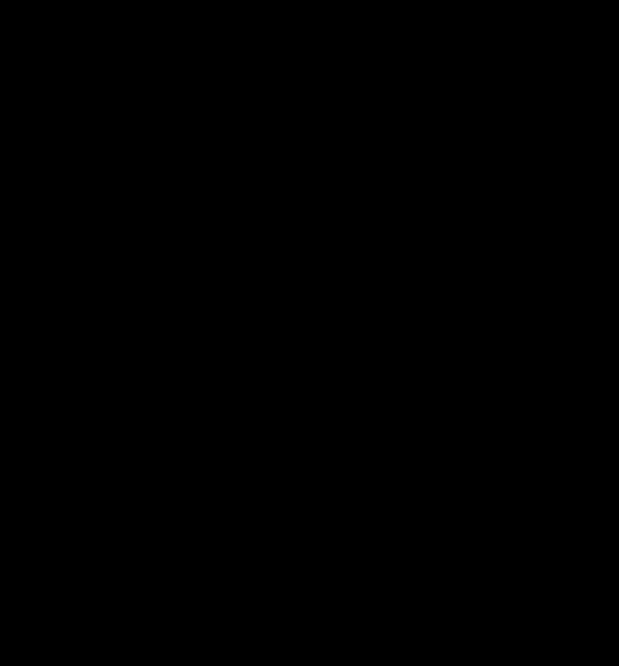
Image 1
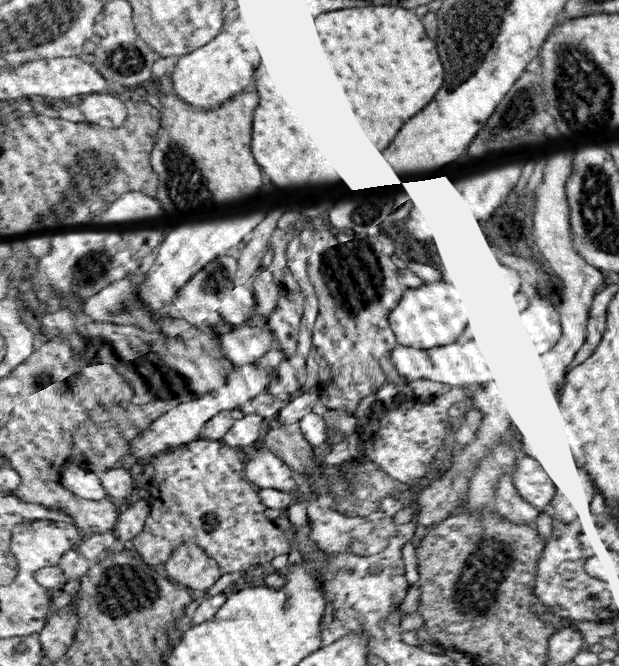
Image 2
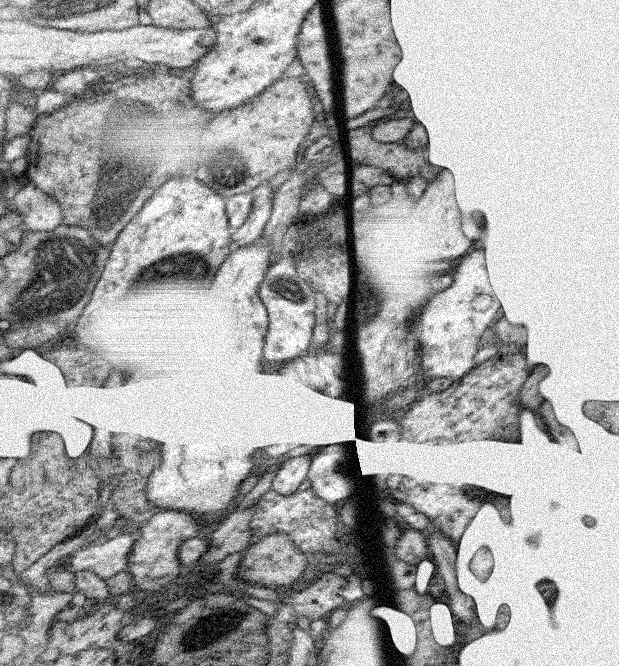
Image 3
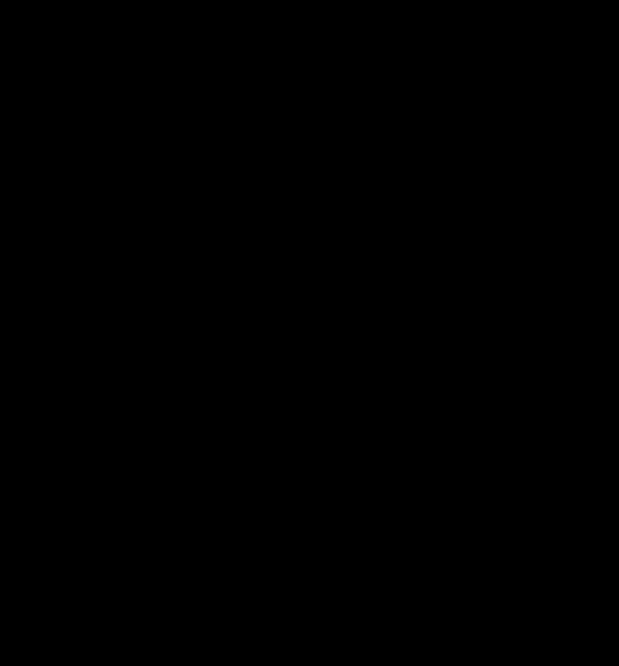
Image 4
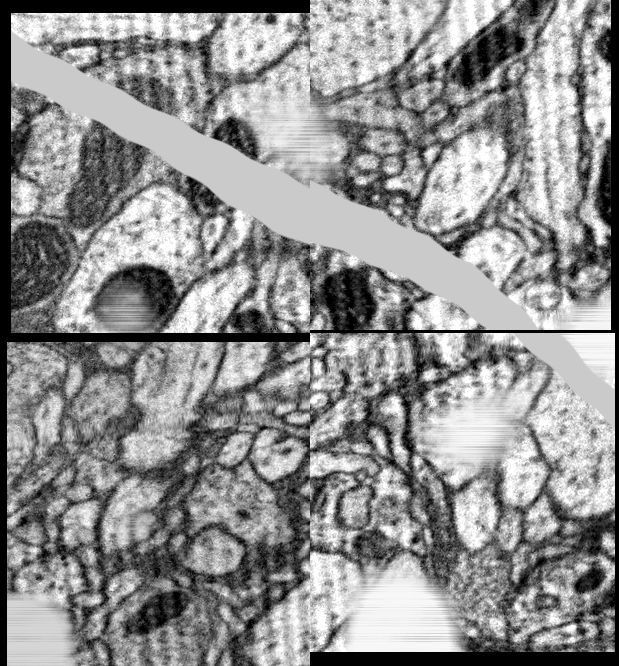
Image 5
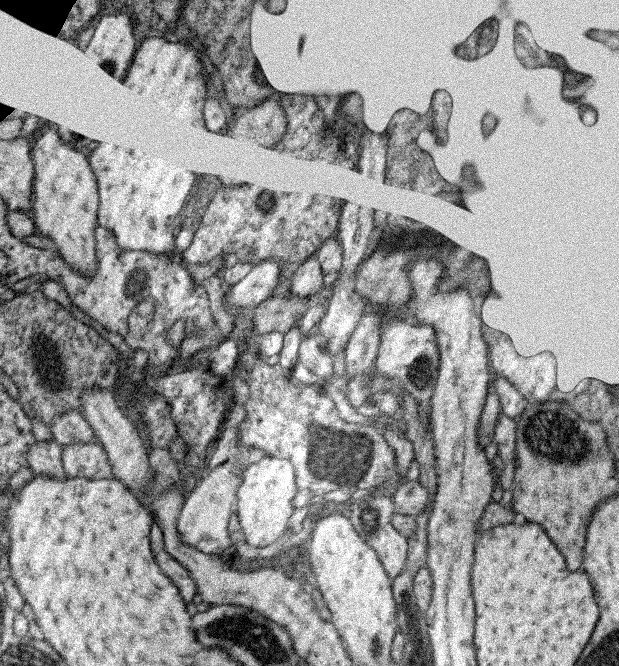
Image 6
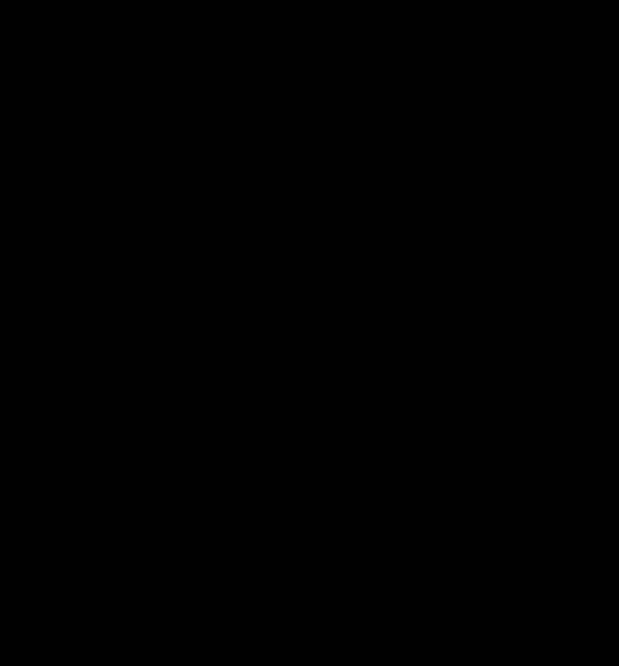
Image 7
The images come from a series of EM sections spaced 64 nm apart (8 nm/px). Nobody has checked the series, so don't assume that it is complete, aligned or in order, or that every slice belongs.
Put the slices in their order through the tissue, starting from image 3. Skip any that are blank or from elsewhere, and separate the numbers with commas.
3, 5, 6, 2

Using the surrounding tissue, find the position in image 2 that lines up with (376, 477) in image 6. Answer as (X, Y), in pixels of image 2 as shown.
(322, 240)

